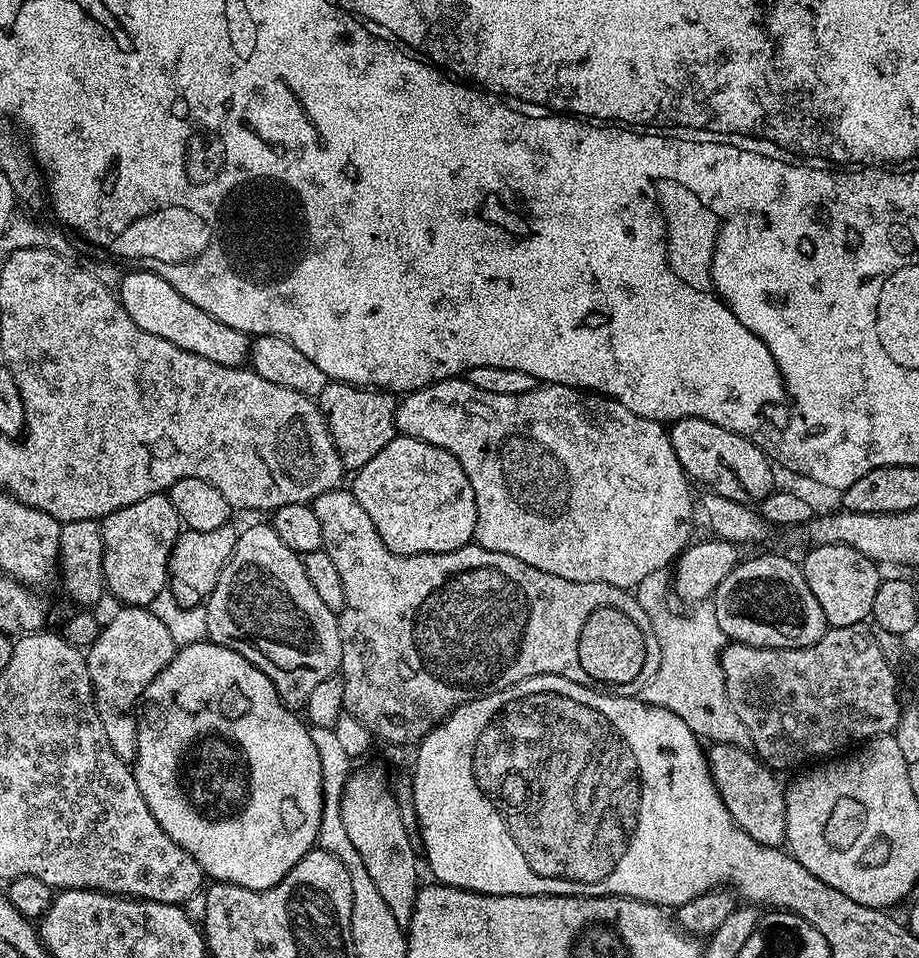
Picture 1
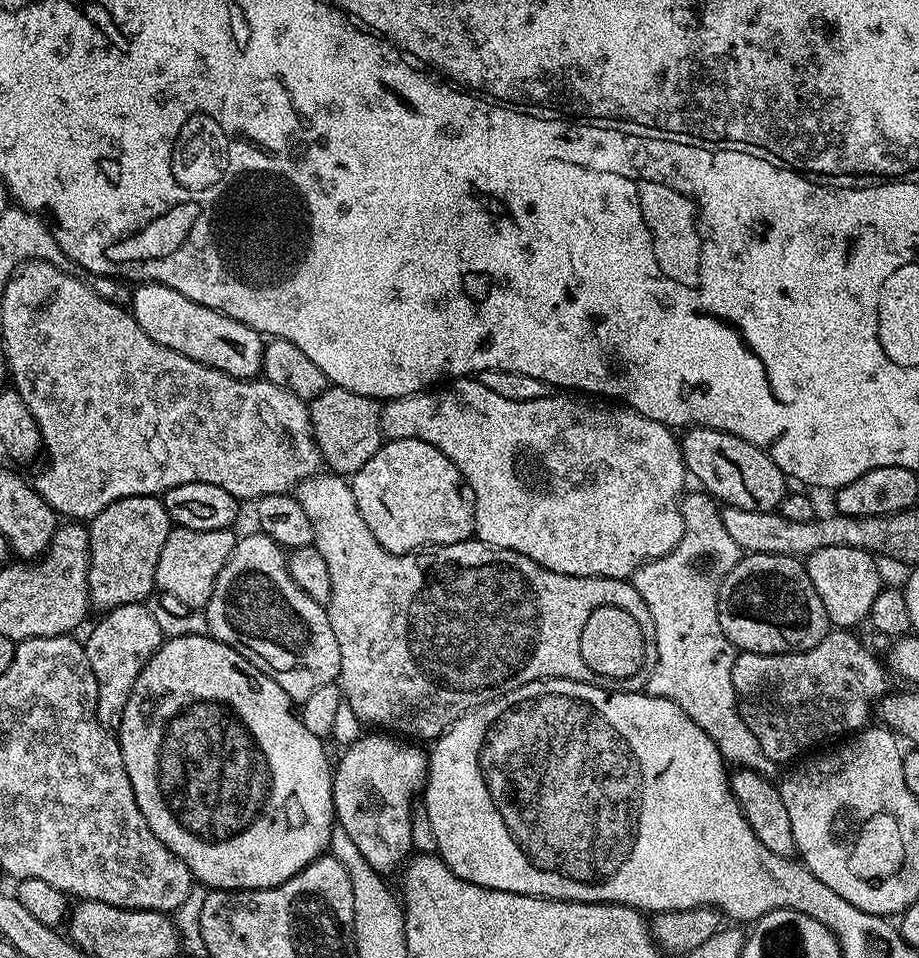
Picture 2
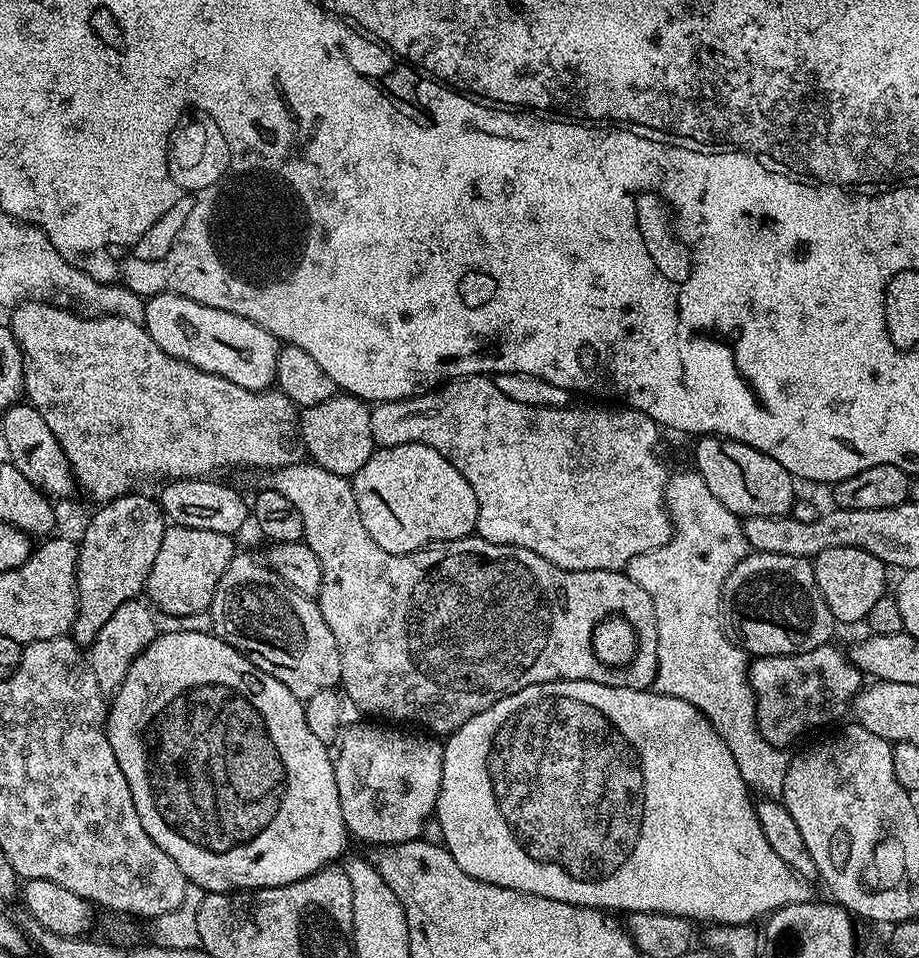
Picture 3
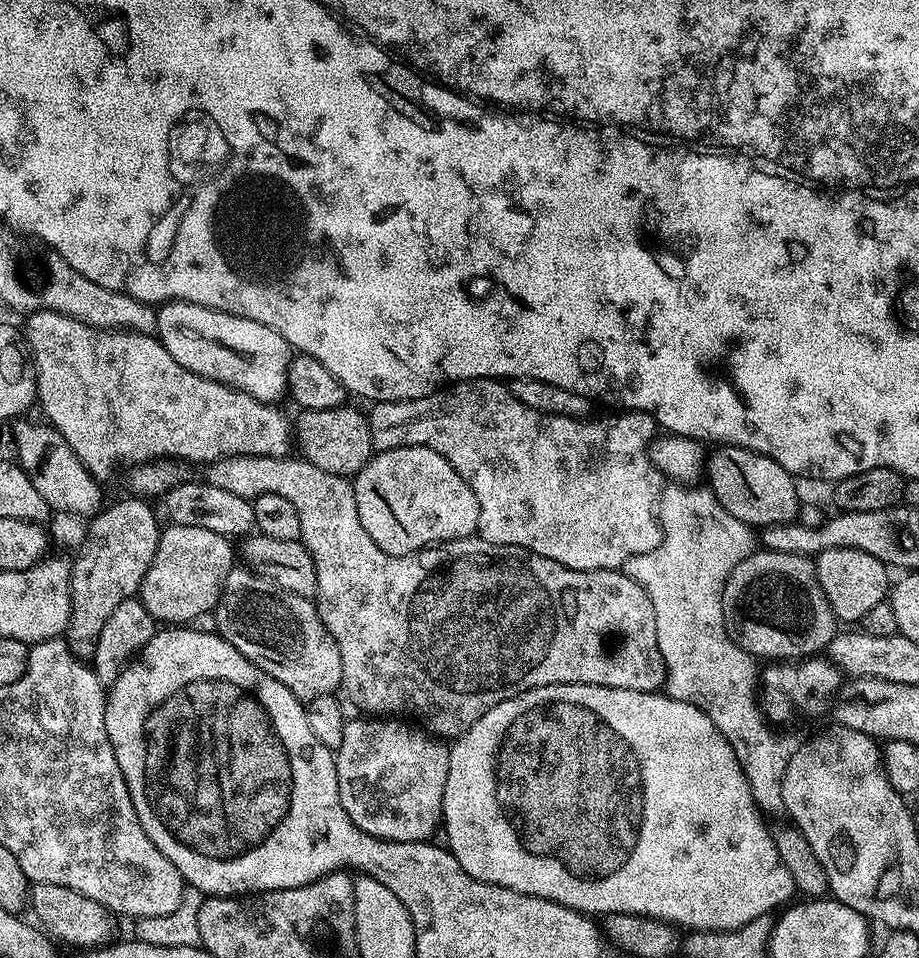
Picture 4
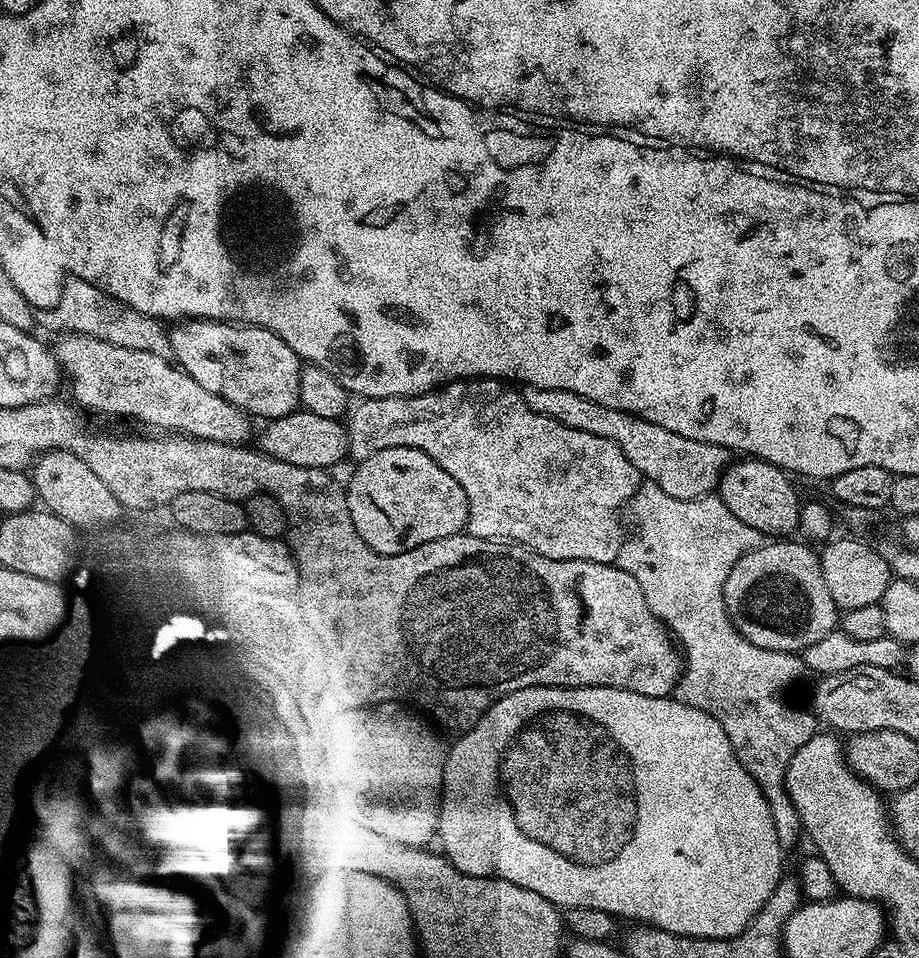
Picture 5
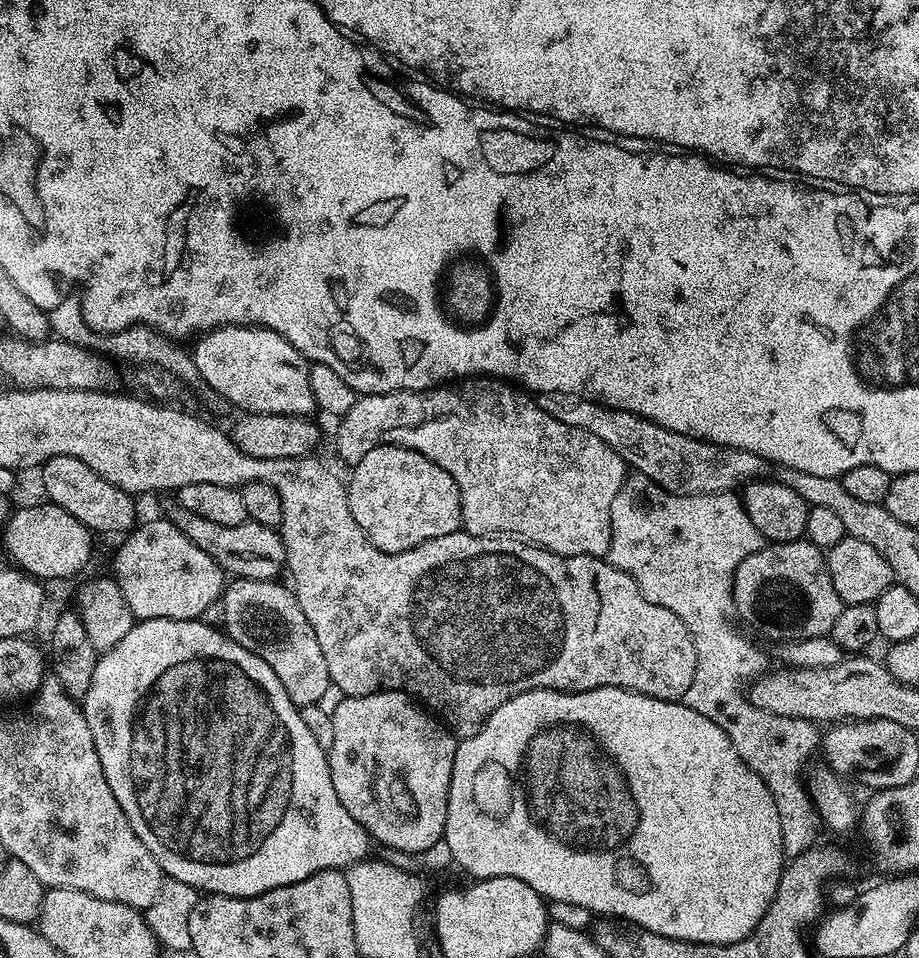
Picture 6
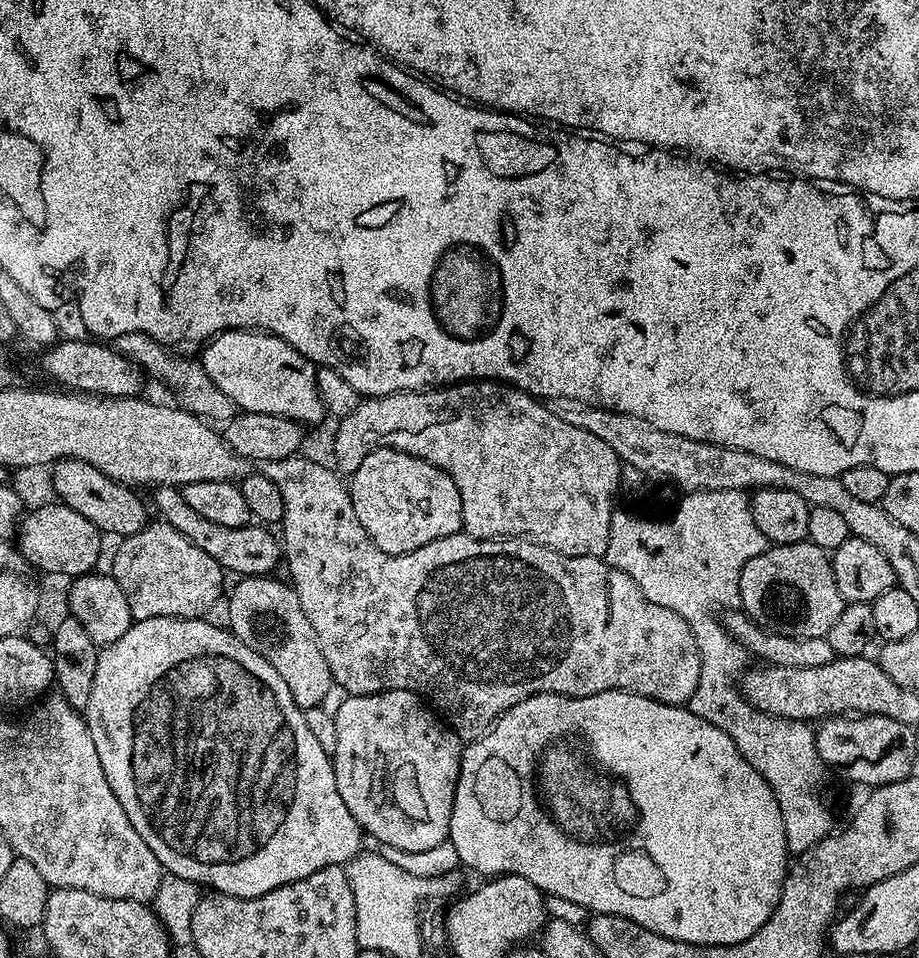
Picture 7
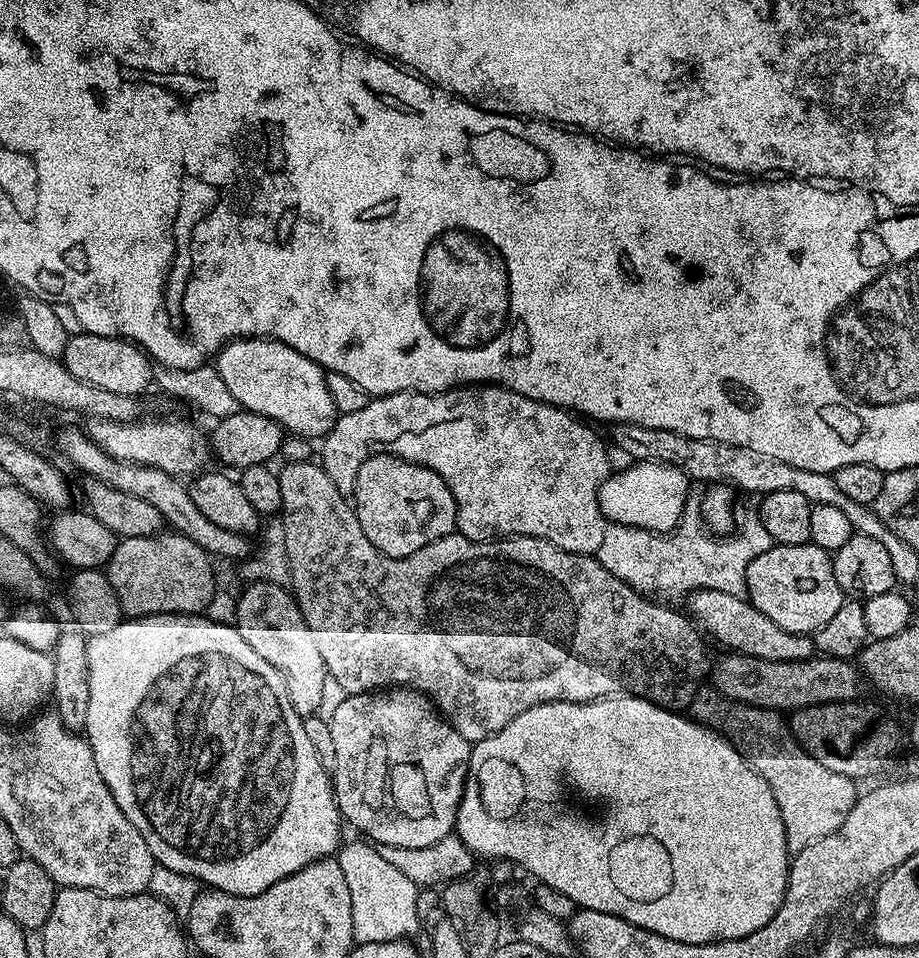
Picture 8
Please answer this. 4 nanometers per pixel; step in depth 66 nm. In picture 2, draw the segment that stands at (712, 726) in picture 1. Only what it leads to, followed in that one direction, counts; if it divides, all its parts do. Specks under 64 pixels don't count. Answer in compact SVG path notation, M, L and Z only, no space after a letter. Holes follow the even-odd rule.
M703 490L695 491L689 491L680 505L684 515L684 537L680 539L675 550L657 560L649 560L630 577L630 583L636 587L638 594L642 594L650 610L650 618L654 622L656 664L648 676L646 691L650 696L661 696L674 702L694 723L702 726L702 730L706 730L706 734L718 746L729 765L749 768L772 778L775 777L775 772L778 772L778 765L766 758L766 754L762 754L758 738L750 734L750 726L746 726L746 722L740 717L739 708L736 707L732 667L738 652L726 638L718 622L717 578L723 578L742 559L742 553L738 542L734 542L734 538L730 538L730 533L726 531L717 501ZM699 560L708 560L708 568L716 575L715 578L708 572L700 572L699 566L696 565Z

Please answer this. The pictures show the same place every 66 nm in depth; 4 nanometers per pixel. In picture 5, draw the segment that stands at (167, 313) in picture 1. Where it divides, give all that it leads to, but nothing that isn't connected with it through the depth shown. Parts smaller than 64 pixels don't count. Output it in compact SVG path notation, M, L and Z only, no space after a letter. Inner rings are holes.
M185 318L171 329L172 356L175 363L184 369L194 382L206 386L212 394L226 398L231 404L244 409L245 412L263 418L285 416L297 411L300 403L300 370L302 361L282 338L275 336L269 328L241 326L236 322L221 322L218 320L197 320Z

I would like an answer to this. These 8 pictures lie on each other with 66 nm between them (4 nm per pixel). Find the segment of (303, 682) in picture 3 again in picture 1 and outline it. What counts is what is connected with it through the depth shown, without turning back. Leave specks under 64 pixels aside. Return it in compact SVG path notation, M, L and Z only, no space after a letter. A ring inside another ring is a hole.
M271 523L252 524L245 532L241 531L237 535L232 557L228 559L222 574L218 578L218 586L214 586L214 590L206 598L206 626L208 627L208 640L211 643L221 644L238 654L242 654L242 658L246 658L254 666L258 666L258 670L262 670L262 674L266 674L266 678L270 678L270 682L276 687L276 693L279 694L281 702L287 708L303 709L306 698L310 698L310 693L321 682L326 682L326 678L339 673L342 662L342 638L340 637L340 622L337 613L332 612L330 606L326 606L326 602L322 602L322 598L318 598L318 590L314 590L314 582L310 582L310 578L306 574L306 566L301 553L290 550L290 546L286 546L286 542L282 542L282 538L278 538L278 534L274 534Z

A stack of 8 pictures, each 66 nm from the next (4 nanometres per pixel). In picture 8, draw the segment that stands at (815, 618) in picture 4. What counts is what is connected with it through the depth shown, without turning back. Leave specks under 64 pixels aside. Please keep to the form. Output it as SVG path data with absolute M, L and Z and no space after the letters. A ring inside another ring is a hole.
M811 542L798 546L773 543L766 554L758 554L746 570L747 599L770 622L782 626L782 630L814 634L838 611L846 599L834 578L832 556Z

